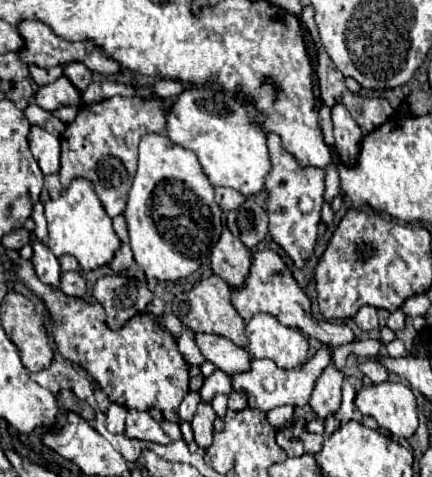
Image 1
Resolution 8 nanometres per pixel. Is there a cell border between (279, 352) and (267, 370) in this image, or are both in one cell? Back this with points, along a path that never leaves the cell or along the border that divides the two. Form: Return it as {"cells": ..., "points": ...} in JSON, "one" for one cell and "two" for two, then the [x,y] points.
{"cells":"two","points":[[253,358],[273,360],[276,363],[276,366],[279,366],[280,368],[285,368],[286,370],[292,368],[301,368],[307,361]]}

